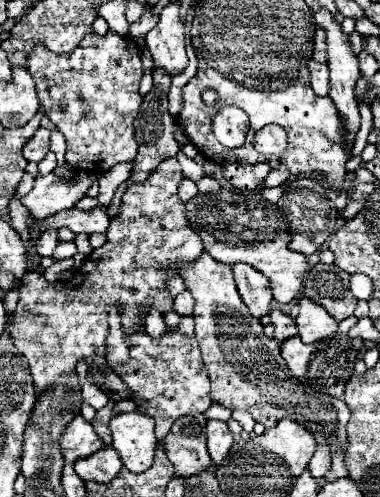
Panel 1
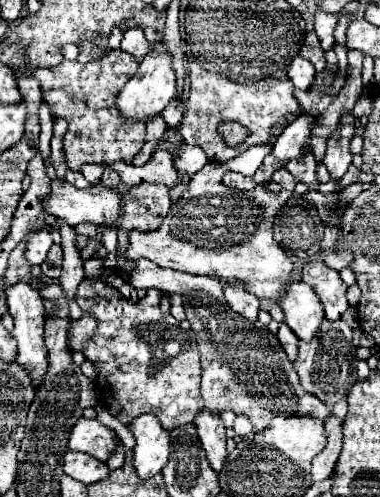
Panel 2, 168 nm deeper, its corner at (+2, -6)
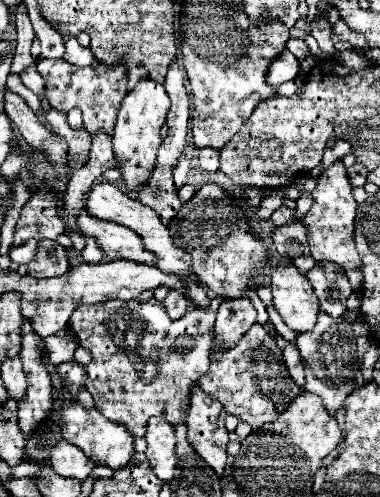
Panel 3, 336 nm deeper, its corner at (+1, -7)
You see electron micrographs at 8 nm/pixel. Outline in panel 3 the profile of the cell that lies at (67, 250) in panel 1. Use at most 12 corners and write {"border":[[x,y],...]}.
{"border":[[55,240],[39,242],[29,266],[35,278],[57,278],[69,270],[67,250]]}

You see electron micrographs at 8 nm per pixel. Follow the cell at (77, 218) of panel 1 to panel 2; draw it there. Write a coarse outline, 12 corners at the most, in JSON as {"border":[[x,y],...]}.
{"border":[[26,239],[10,253],[4,285],[26,279],[34,285],[30,263],[24,257]]}

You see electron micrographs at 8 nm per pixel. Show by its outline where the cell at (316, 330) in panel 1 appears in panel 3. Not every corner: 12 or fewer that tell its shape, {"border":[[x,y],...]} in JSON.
{"border":[[295,266],[271,274],[273,306],[297,334],[309,332],[319,300]]}

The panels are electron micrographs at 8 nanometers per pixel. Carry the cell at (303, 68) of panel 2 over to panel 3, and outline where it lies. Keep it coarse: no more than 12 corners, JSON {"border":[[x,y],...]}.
{"border":[[285,50],[271,64],[271,86],[295,80],[299,60]]}

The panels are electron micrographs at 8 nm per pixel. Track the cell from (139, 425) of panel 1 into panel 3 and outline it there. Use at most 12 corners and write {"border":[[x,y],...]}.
{"border":[[165,420],[147,422],[147,460],[153,474],[171,480],[175,432]]}

